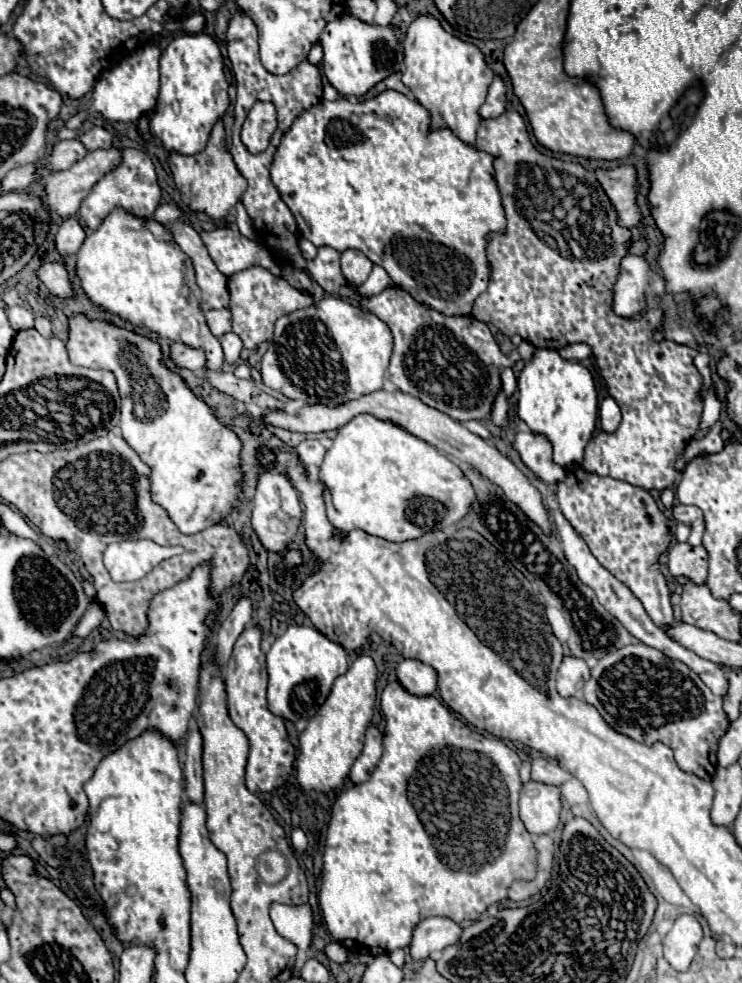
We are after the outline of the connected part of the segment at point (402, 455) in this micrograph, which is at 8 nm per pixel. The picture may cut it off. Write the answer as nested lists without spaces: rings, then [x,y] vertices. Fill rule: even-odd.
[[[370,413],[356,415],[342,429],[338,429],[338,435],[334,437],[334,443],[320,467],[320,481],[326,483],[324,495],[326,499],[330,497],[334,507],[328,517],[340,519],[342,533],[362,529],[386,541],[410,541],[422,537],[428,531],[444,529],[464,519],[470,505],[476,501],[476,493],[472,491],[468,477],[454,461],[450,461],[446,455],[438,453],[432,445],[414,437],[406,429],[394,425],[392,421],[376,419]]]

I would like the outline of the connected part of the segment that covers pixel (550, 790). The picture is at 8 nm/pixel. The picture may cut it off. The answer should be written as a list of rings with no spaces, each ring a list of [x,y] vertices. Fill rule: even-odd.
[[[536,781],[524,783],[520,791],[520,819],[532,835],[552,833],[560,819],[560,789]]]

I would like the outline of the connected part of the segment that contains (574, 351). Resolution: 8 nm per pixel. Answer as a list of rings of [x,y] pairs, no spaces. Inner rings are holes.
[[[572,343],[572,345],[566,345],[560,349],[560,355],[564,359],[572,359],[572,361],[582,361],[586,357],[592,355],[592,349],[586,345],[586,343]]]

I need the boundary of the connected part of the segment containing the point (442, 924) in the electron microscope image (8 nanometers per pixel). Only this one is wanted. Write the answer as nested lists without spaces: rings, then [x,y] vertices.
[[[428,917],[418,923],[410,943],[412,959],[420,961],[430,957],[434,951],[442,951],[456,943],[462,935],[462,927],[448,917]]]

